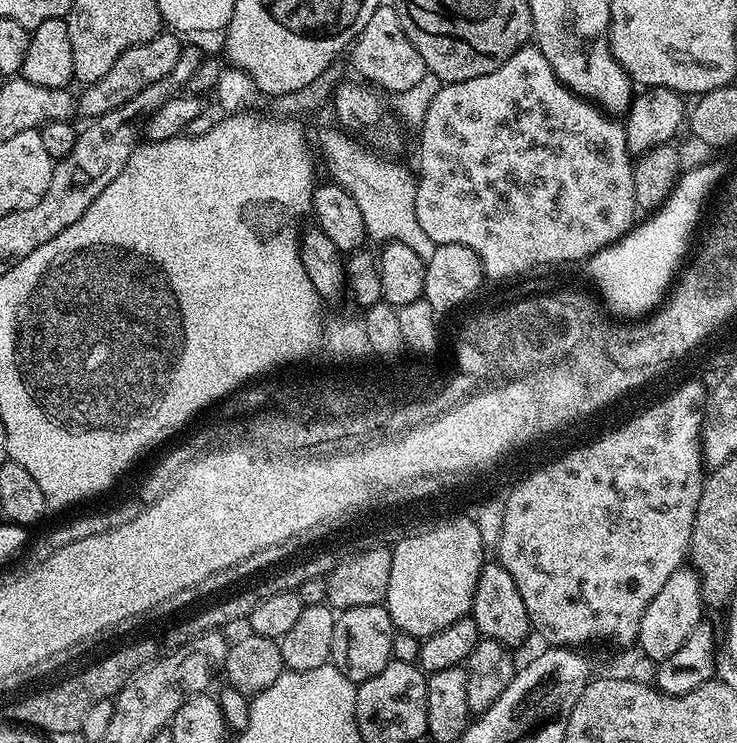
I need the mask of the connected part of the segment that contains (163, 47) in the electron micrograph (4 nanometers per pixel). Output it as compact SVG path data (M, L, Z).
M164 30L159 36L150 38L138 46L118 54L118 62L114 62L114 66L110 66L110 70L106 74L102 74L102 78L98 78L98 82L87 85L83 89L84 93L79 93L79 115L81 117L84 115L84 118L95 118L102 114L110 114L110 110L118 110L118 106L130 102L138 94L142 94L142 90L146 90L146 86L158 82L158 78L166 78L166 74L170 74L170 70L174 70L180 57L181 47L181 37Z

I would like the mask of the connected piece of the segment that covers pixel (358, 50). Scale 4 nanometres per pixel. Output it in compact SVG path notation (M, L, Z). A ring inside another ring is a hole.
M388 2L381 3L380 8L370 14L370 22L366 22L356 36L350 49L350 68L355 75L356 72L360 75L357 77L361 81L391 94L410 90L410 86L422 82L422 78L429 75L426 62L422 62L422 54L418 54L418 50L414 50L414 42L406 38L406 30L402 30L396 9Z

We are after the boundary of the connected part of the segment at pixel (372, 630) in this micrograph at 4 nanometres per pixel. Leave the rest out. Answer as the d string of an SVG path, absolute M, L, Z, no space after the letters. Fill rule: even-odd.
M383 603L345 608L334 622L330 663L338 670L342 670L342 674L346 674L346 678L350 678L352 684L360 685L380 674L393 660L392 647L397 631Z

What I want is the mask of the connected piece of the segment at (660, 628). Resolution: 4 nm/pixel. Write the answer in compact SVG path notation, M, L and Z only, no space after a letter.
M685 566L670 574L669 580L654 594L654 602L646 606L646 610L640 619L636 644L643 655L649 656L654 661L662 661L670 658L686 638L690 638L690 630L694 630L702 622L702 614L705 615L704 599L700 593L700 576L696 569Z

